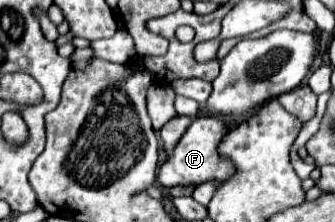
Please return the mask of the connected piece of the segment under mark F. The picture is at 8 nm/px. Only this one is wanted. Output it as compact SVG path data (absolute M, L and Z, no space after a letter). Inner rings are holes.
M214 117L194 119L192 125L186 129L186 133L180 137L174 151L164 161L164 165L158 169L158 177L156 177L158 183L162 187L174 187L174 185L186 185L186 183L200 185L210 179L226 179L226 175L234 173L234 167L230 167L224 159L216 157L218 139L222 137L222 133L226 133L226 125L222 121L218 121Z

